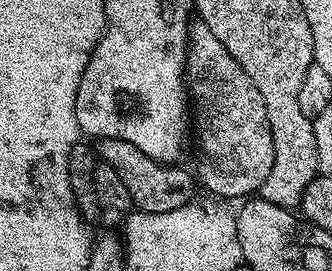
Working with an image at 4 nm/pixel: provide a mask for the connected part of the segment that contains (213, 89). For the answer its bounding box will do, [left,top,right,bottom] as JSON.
[185,21,277,201]

